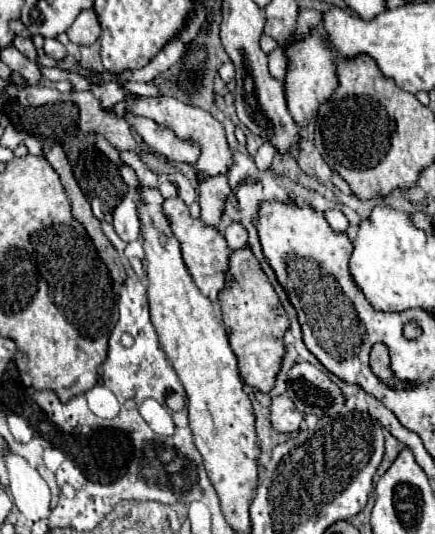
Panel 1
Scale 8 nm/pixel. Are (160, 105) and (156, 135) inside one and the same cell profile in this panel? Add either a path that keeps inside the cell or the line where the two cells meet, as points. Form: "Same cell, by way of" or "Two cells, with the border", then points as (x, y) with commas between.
Two cells, with the border (122, 117), (125, 112), (130, 112), (135, 116), (150, 118), (153, 122), (173, 130), (179, 138), (196, 141)

